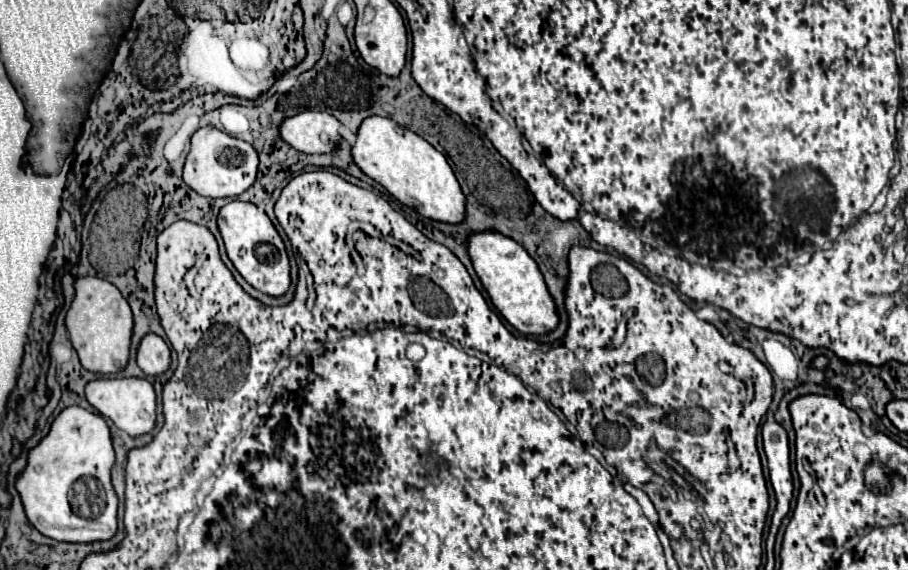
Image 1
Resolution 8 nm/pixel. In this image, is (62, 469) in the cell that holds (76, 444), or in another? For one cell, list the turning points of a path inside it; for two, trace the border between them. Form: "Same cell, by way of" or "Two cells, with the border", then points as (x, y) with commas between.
Same cell, by way of (67, 456)

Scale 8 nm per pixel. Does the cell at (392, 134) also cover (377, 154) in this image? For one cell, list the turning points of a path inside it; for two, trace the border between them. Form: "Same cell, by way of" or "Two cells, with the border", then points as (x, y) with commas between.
Same cell, by way of (383, 148)

